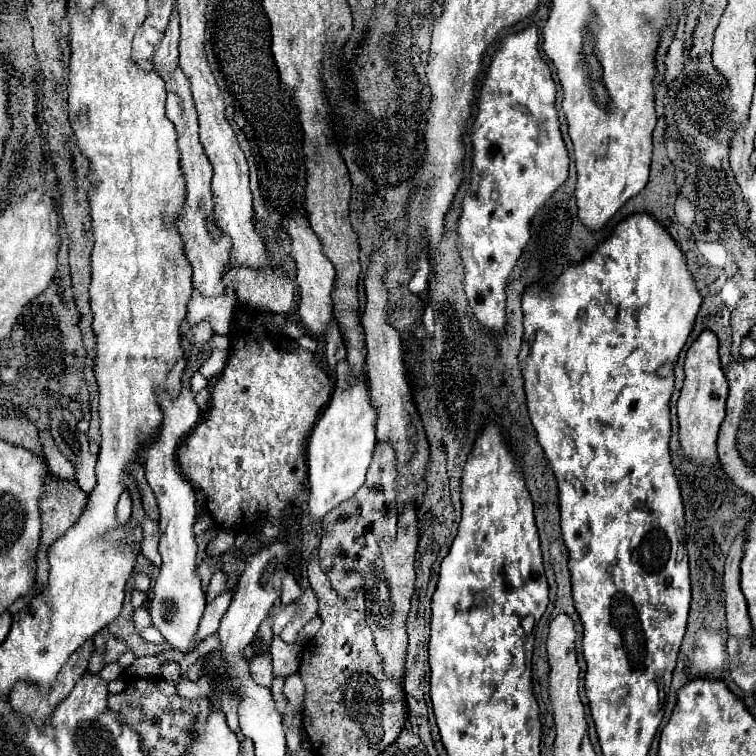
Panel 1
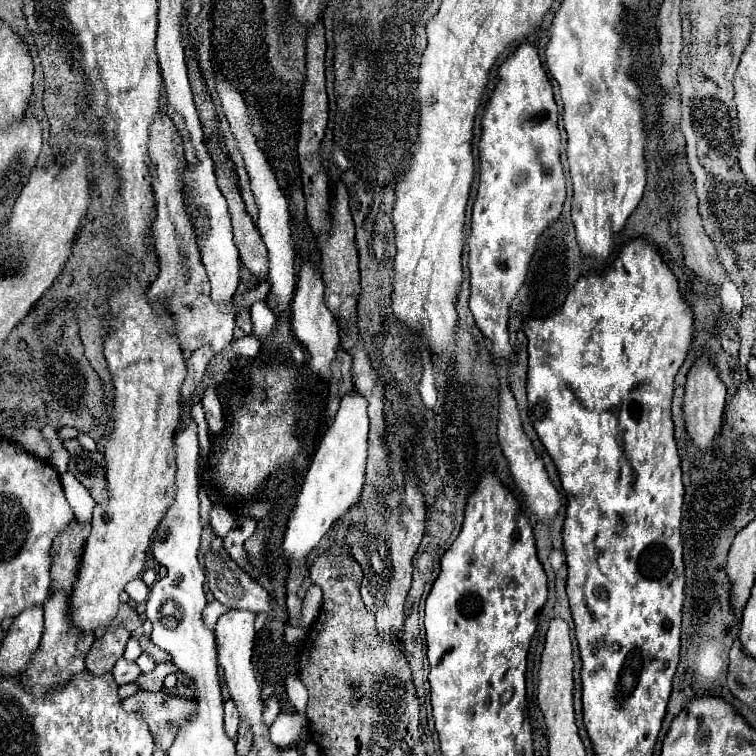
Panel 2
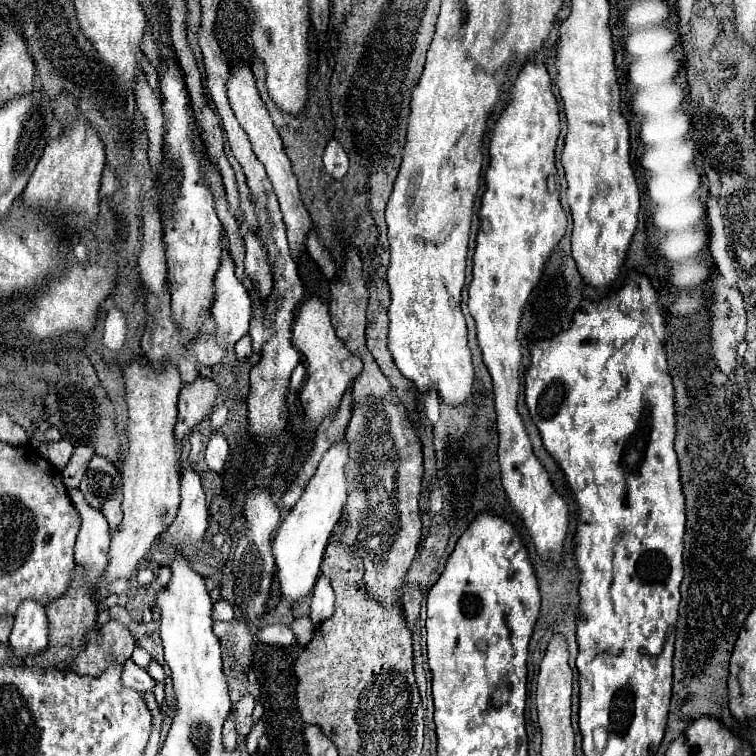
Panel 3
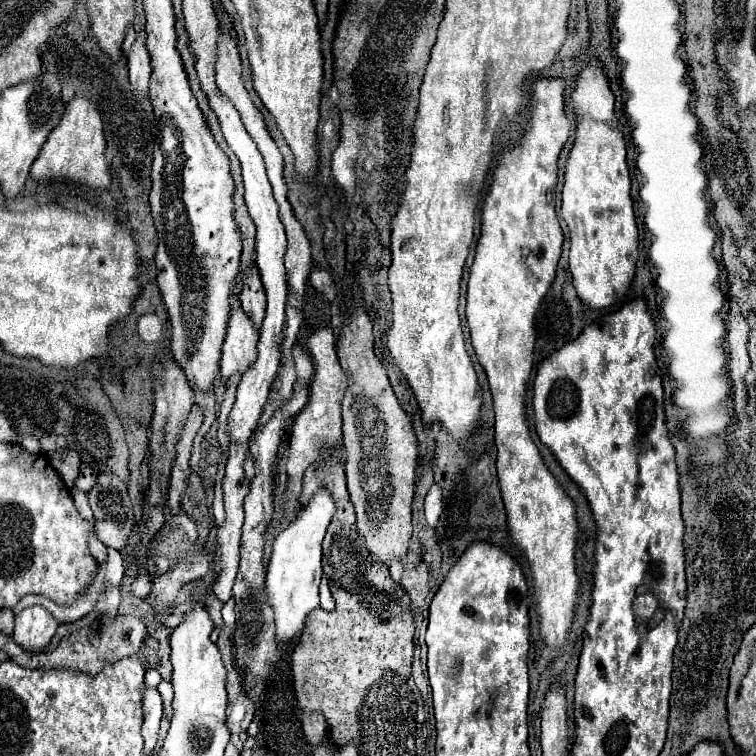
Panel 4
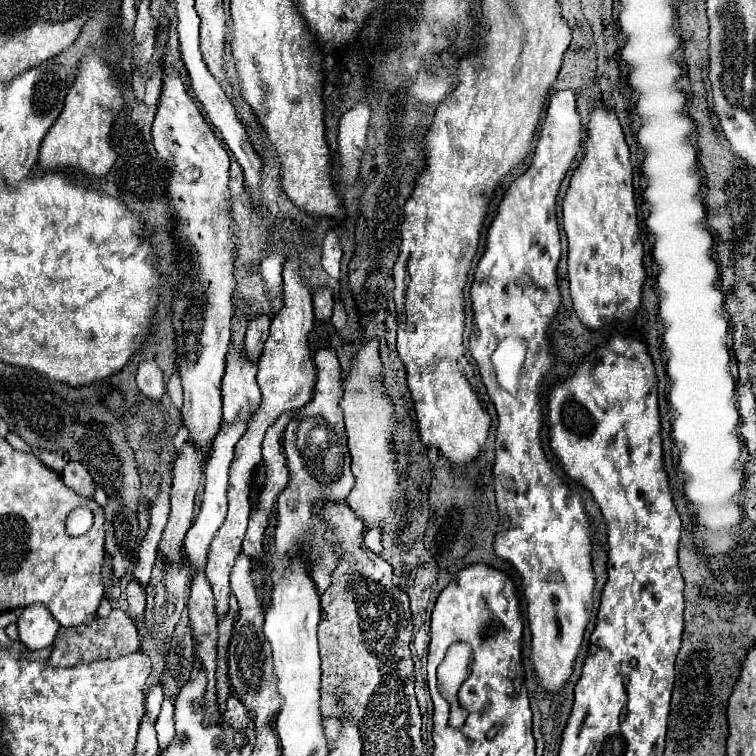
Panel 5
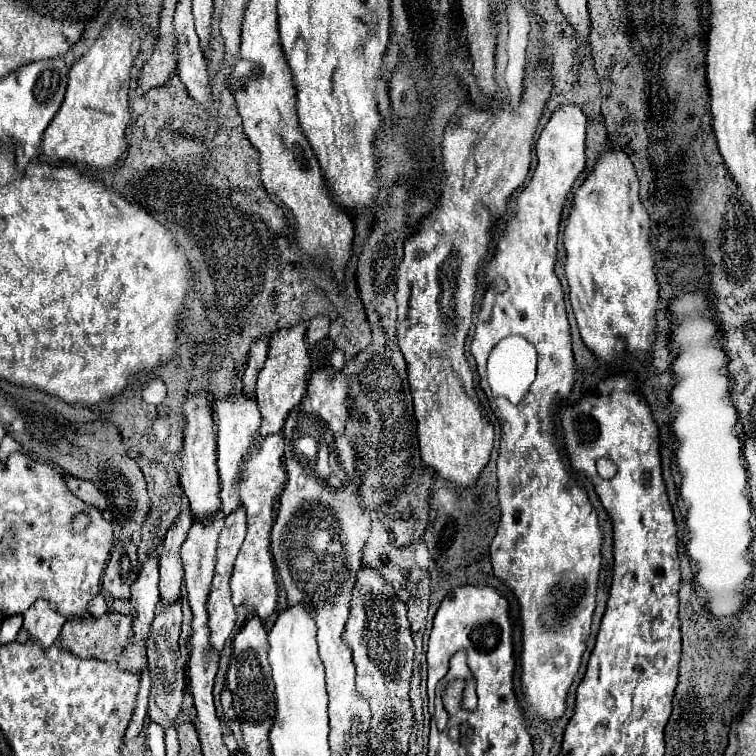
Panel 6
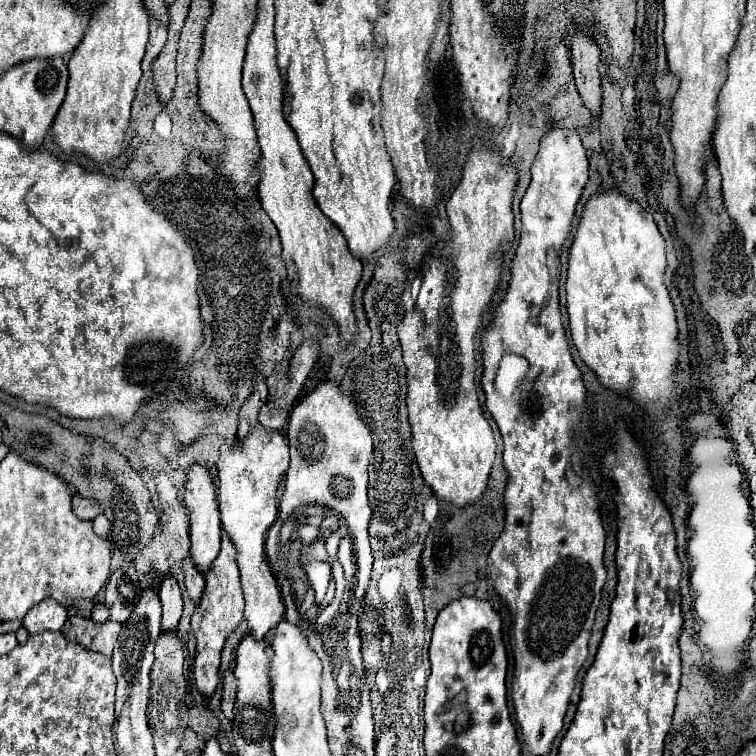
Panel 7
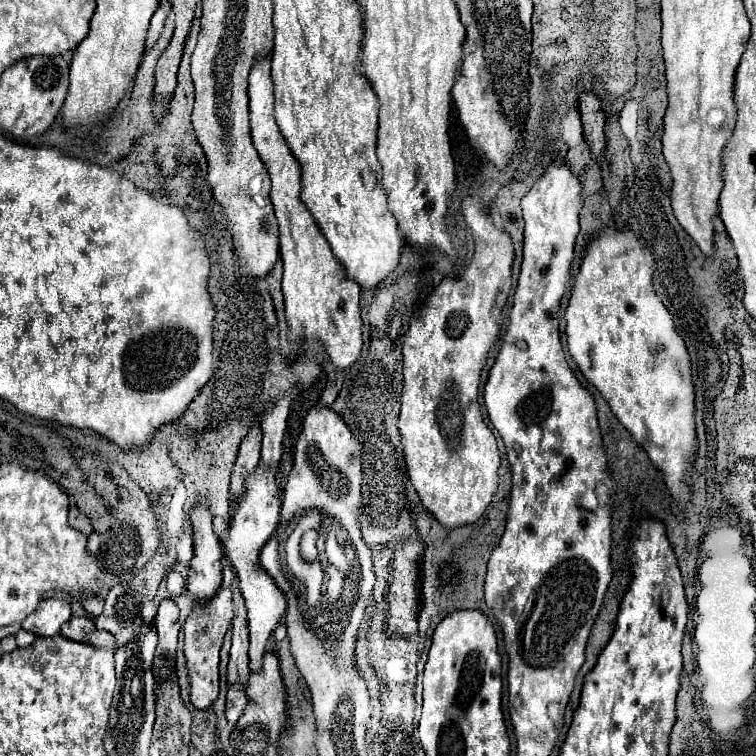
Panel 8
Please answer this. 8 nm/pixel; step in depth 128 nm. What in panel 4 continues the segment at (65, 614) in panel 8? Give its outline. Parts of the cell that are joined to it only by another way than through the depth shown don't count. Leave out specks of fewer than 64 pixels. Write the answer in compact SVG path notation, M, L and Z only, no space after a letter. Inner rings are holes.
M36 604L36 606L24 608L16 616L16 630L12 638L18 646L22 646L28 652L40 652L50 644L50 642L44 642L44 614L50 614L50 612L46 612L44 606Z

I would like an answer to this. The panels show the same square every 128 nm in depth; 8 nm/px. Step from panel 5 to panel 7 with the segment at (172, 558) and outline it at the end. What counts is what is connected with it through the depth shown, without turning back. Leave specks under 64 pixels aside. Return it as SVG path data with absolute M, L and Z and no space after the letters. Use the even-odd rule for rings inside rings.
M164 578L158 590L162 602L162 632L176 632L178 620L182 616L182 594L174 578Z

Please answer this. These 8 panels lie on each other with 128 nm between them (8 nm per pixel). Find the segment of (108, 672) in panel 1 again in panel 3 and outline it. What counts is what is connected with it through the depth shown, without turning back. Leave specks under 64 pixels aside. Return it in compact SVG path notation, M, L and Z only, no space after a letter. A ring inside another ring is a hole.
M128 660L128 662L124 664L122 684L138 690L140 694L144 694L144 692L154 692L154 688L156 688L156 682L148 676L148 672L146 672L146 670L140 670L132 660Z

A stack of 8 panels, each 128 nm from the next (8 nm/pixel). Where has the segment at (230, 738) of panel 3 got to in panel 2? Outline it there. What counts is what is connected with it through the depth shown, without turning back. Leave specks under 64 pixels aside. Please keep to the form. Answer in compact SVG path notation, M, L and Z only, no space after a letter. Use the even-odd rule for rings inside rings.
M228 700L228 702L224 704L224 708L226 708L224 730L226 730L226 734L228 734L230 738L236 738L236 734L238 734L238 720L240 720L240 716L238 716L238 708L236 708L236 704L234 704L232 700Z

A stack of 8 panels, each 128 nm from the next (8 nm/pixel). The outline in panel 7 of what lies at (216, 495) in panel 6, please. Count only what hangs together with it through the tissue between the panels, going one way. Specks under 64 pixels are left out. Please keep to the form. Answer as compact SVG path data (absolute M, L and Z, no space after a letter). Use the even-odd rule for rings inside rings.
M194 464L188 468L188 482L186 482L186 494L184 494L184 506L190 512L190 540L192 540L192 562L194 566L206 574L206 570L212 566L220 552L222 542L222 526L220 526L220 512L216 502L216 486L208 476L208 470L200 464Z

